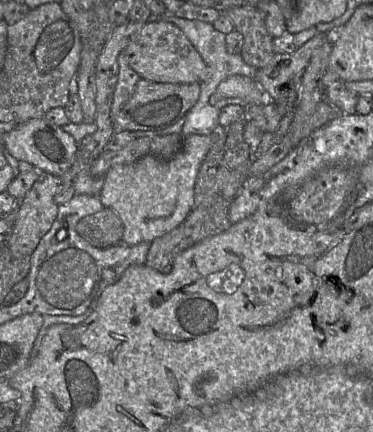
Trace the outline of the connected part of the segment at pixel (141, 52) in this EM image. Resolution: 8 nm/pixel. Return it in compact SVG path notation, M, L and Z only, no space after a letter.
M163 20L147 22L124 50L131 68L142 79L159 83L202 83L209 78L209 69L197 49L175 24Z

